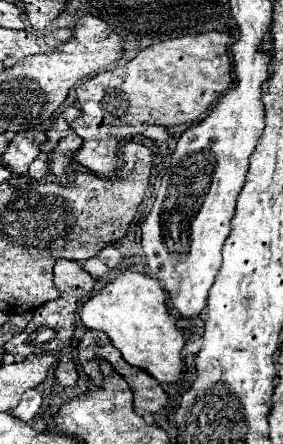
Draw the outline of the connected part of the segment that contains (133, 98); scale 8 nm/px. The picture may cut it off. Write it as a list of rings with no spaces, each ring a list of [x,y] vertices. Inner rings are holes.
[[[206,32],[206,34],[186,34],[178,38],[170,38],[158,42],[142,52],[126,64],[120,64],[108,72],[96,74],[76,88],[78,104],[82,108],[82,116],[72,122],[72,130],[84,140],[84,146],[74,154],[76,162],[92,170],[100,176],[114,176],[118,168],[118,146],[138,134],[144,134],[146,126],[176,126],[186,122],[196,122],[204,112],[218,102],[218,98],[232,86],[232,62],[228,56],[228,40],[226,32]]]

